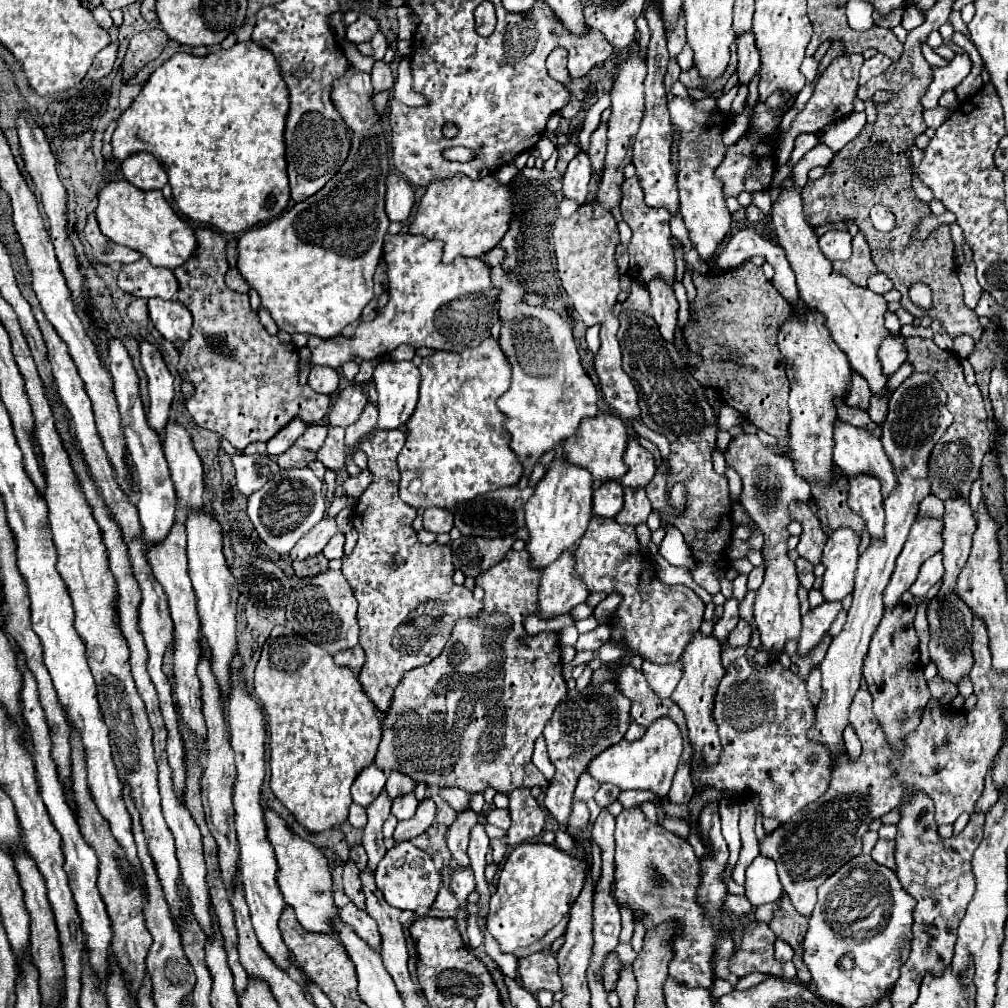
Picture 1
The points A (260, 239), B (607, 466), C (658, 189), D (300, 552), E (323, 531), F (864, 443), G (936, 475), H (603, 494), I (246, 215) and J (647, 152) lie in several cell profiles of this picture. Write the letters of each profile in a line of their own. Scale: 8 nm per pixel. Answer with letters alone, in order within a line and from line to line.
A
B
C J
D E
F
G
H
I

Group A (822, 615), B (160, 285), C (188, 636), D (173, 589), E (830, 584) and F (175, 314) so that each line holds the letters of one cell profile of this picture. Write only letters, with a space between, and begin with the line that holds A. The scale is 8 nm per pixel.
A
B
C D
E
F

